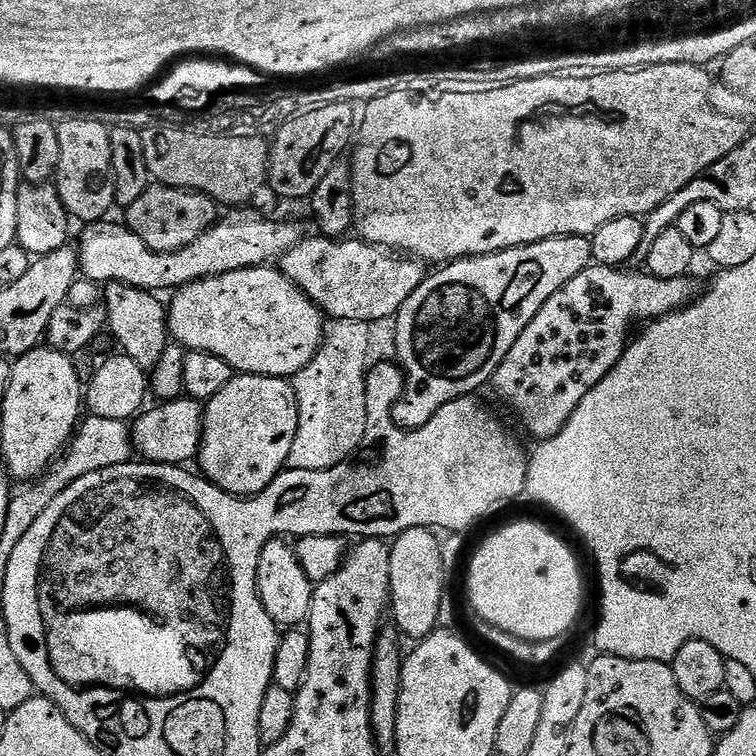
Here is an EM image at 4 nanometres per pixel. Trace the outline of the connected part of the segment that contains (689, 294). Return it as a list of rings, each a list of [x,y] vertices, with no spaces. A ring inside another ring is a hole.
[[[593,263],[586,270],[582,270],[582,274],[570,278],[570,282],[566,282],[566,286],[562,286],[562,290],[558,290],[554,298],[550,298],[546,306],[542,306],[542,310],[538,310],[530,326],[526,326],[518,342],[514,342],[510,354],[506,354],[502,366],[498,366],[498,370],[493,374],[491,387],[496,387],[497,394],[516,411],[516,416],[524,423],[525,430],[536,436],[537,441],[556,436],[562,426],[570,422],[570,414],[578,410],[578,402],[582,402],[582,398],[586,398],[586,394],[590,394],[590,390],[594,390],[594,386],[598,386],[598,382],[602,382],[602,378],[606,378],[610,370],[614,370],[630,343],[632,327],[639,320],[658,320],[661,316],[679,312],[697,299],[696,284],[688,276],[667,280],[649,276],[644,270],[624,271],[628,270]]]

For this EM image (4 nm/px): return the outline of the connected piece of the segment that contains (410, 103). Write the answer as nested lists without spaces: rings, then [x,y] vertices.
[[[683,64],[682,66],[650,66],[649,68],[639,68],[633,72],[615,72],[614,74],[589,74],[589,76],[584,76],[588,74],[577,74],[574,76],[547,76],[546,78],[514,80],[500,86],[504,88],[488,88],[485,92],[476,92],[477,90],[444,90],[440,92],[441,96],[420,96],[421,94],[416,92],[387,92],[382,98],[367,101],[365,108],[368,109],[364,112],[364,121],[361,124],[359,121],[358,124],[358,139],[354,144],[354,152],[356,148],[356,164],[354,163],[355,231],[358,233],[359,239],[366,240],[370,244],[379,244],[381,248],[407,254],[432,266],[443,266],[451,264],[453,260],[461,260],[467,256],[489,256],[495,252],[505,252],[511,248],[521,248],[527,244],[542,242],[559,236],[587,236],[590,238],[595,232],[602,230],[602,226],[606,226],[606,222],[614,222],[614,218],[626,218],[627,216],[647,217],[649,212],[653,212],[655,208],[662,206],[662,202],[666,202],[666,198],[678,194],[678,190],[682,190],[690,182],[694,182],[694,178],[698,178],[710,166],[714,166],[722,158],[726,158],[726,154],[730,154],[730,150],[737,148],[750,135],[750,129],[738,117],[727,116],[726,113],[719,112],[712,105],[712,76],[710,73],[711,71],[708,68],[699,68],[693,64]]]

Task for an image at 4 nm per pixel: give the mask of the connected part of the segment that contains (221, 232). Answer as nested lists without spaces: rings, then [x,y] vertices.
[[[240,206],[229,212],[232,213],[225,220],[223,217],[213,224],[193,244],[174,252],[150,250],[127,223],[115,224],[112,218],[85,223],[84,233],[78,239],[80,276],[101,286],[125,284],[141,288],[143,292],[156,292],[160,288],[175,290],[234,270],[271,265],[302,238],[298,225],[288,220],[271,220],[255,212],[252,206]]]

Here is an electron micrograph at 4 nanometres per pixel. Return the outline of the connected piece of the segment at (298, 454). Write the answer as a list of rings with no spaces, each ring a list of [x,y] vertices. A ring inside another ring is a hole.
[[[332,320],[325,327],[324,340],[314,358],[305,368],[291,377],[290,383],[298,402],[298,434],[294,434],[294,446],[290,446],[288,468],[294,470],[322,471],[348,460],[360,448],[366,431],[366,380],[368,351],[370,350],[369,325],[353,320]]]

